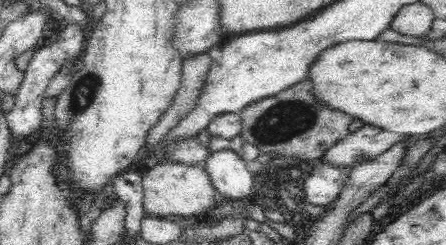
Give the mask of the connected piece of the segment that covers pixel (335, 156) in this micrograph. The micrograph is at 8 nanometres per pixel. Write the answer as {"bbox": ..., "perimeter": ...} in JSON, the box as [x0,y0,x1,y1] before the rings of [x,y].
{"bbox":[321,124,404,166],"perimeter":[[[364,124],[359,130],[350,132],[345,139],[332,145],[321,158],[332,165],[354,166],[387,151],[389,146],[401,141],[401,137],[404,135]]]}

